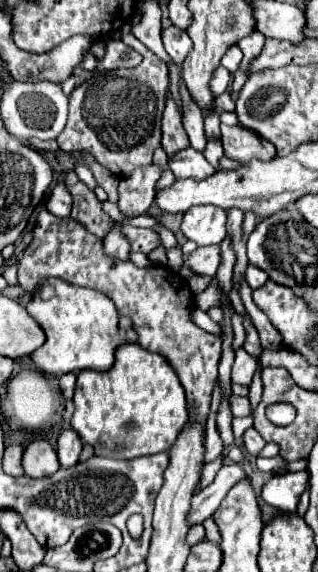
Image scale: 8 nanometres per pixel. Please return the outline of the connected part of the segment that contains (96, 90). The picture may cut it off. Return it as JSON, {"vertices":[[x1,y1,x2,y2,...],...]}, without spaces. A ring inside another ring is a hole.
{"vertices":[[129,26,123,28,123,42,137,50,143,62,131,70,101,70,77,86,69,96,69,120,57,136,61,150,85,150,119,178,129,176,139,166,151,164,153,152,161,144,161,114,169,84,167,64,143,46,129,32]]}

